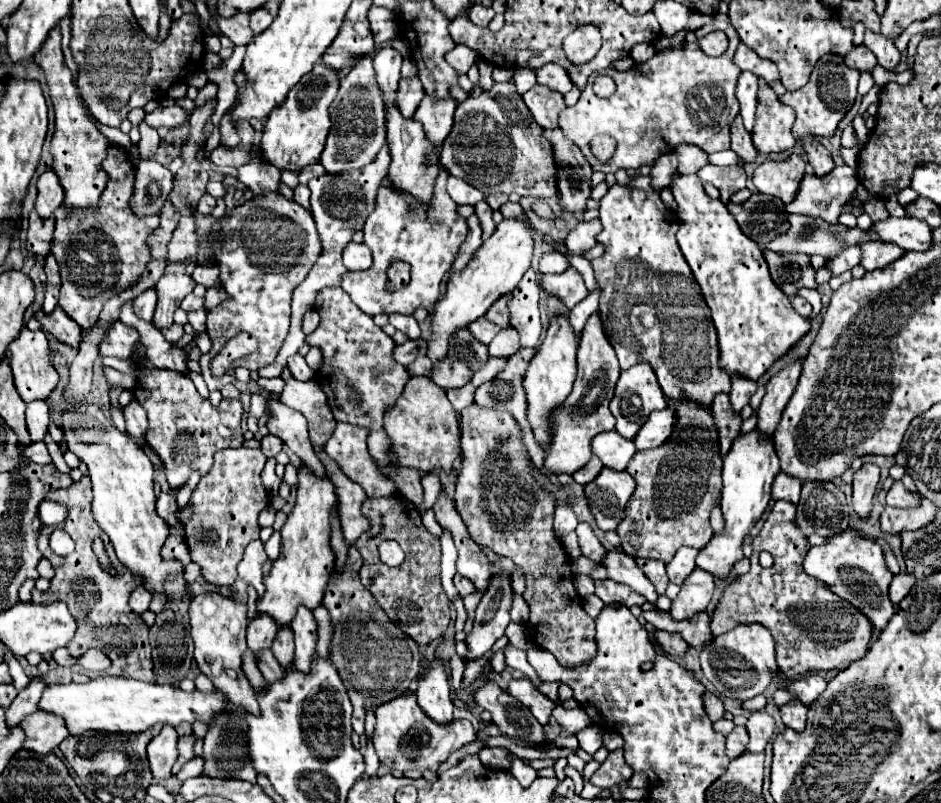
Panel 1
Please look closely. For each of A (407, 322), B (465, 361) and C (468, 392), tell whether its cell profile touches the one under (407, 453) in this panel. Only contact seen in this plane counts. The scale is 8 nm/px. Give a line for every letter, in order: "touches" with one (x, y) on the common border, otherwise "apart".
A: apart
B: touches (437, 384)
C: touches (451, 403)

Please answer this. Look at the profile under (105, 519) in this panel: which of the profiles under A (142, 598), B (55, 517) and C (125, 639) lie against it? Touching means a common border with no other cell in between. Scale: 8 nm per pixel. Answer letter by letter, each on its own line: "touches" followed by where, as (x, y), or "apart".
A: touches (147, 589)
B: apart
C: touches (108, 535)

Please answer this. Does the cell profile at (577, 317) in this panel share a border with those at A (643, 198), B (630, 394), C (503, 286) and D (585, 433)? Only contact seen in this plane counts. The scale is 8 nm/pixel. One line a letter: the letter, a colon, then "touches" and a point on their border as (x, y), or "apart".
A: touches (598, 299)
B: apart
C: apart
D: touches (586, 321)

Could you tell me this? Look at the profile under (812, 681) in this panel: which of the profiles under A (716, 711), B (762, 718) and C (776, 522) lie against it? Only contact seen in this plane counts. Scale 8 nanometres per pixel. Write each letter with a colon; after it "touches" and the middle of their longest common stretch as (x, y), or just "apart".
A: apart
B: apart
C: touches (803, 676)

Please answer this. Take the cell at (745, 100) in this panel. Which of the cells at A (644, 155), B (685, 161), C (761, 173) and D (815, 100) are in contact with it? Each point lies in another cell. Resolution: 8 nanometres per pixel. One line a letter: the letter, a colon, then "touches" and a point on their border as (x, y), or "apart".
A: touches (736, 95)
B: apart
C: apart
D: apart

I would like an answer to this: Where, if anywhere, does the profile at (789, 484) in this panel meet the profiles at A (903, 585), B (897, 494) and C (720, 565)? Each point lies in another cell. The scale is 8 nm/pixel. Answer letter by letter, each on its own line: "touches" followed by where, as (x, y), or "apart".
A: apart
B: apart
C: touches (772, 483)

